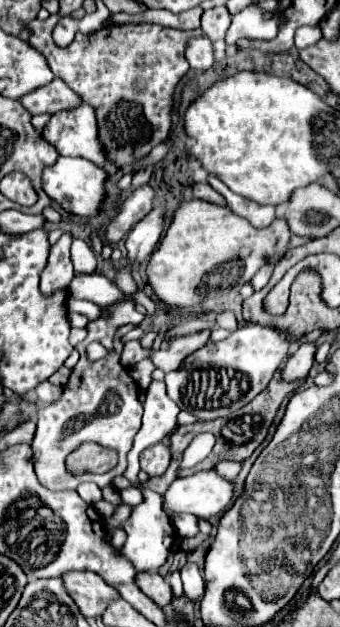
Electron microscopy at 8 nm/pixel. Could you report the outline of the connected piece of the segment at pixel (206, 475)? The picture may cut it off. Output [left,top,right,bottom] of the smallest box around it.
[162,469,232,519]

